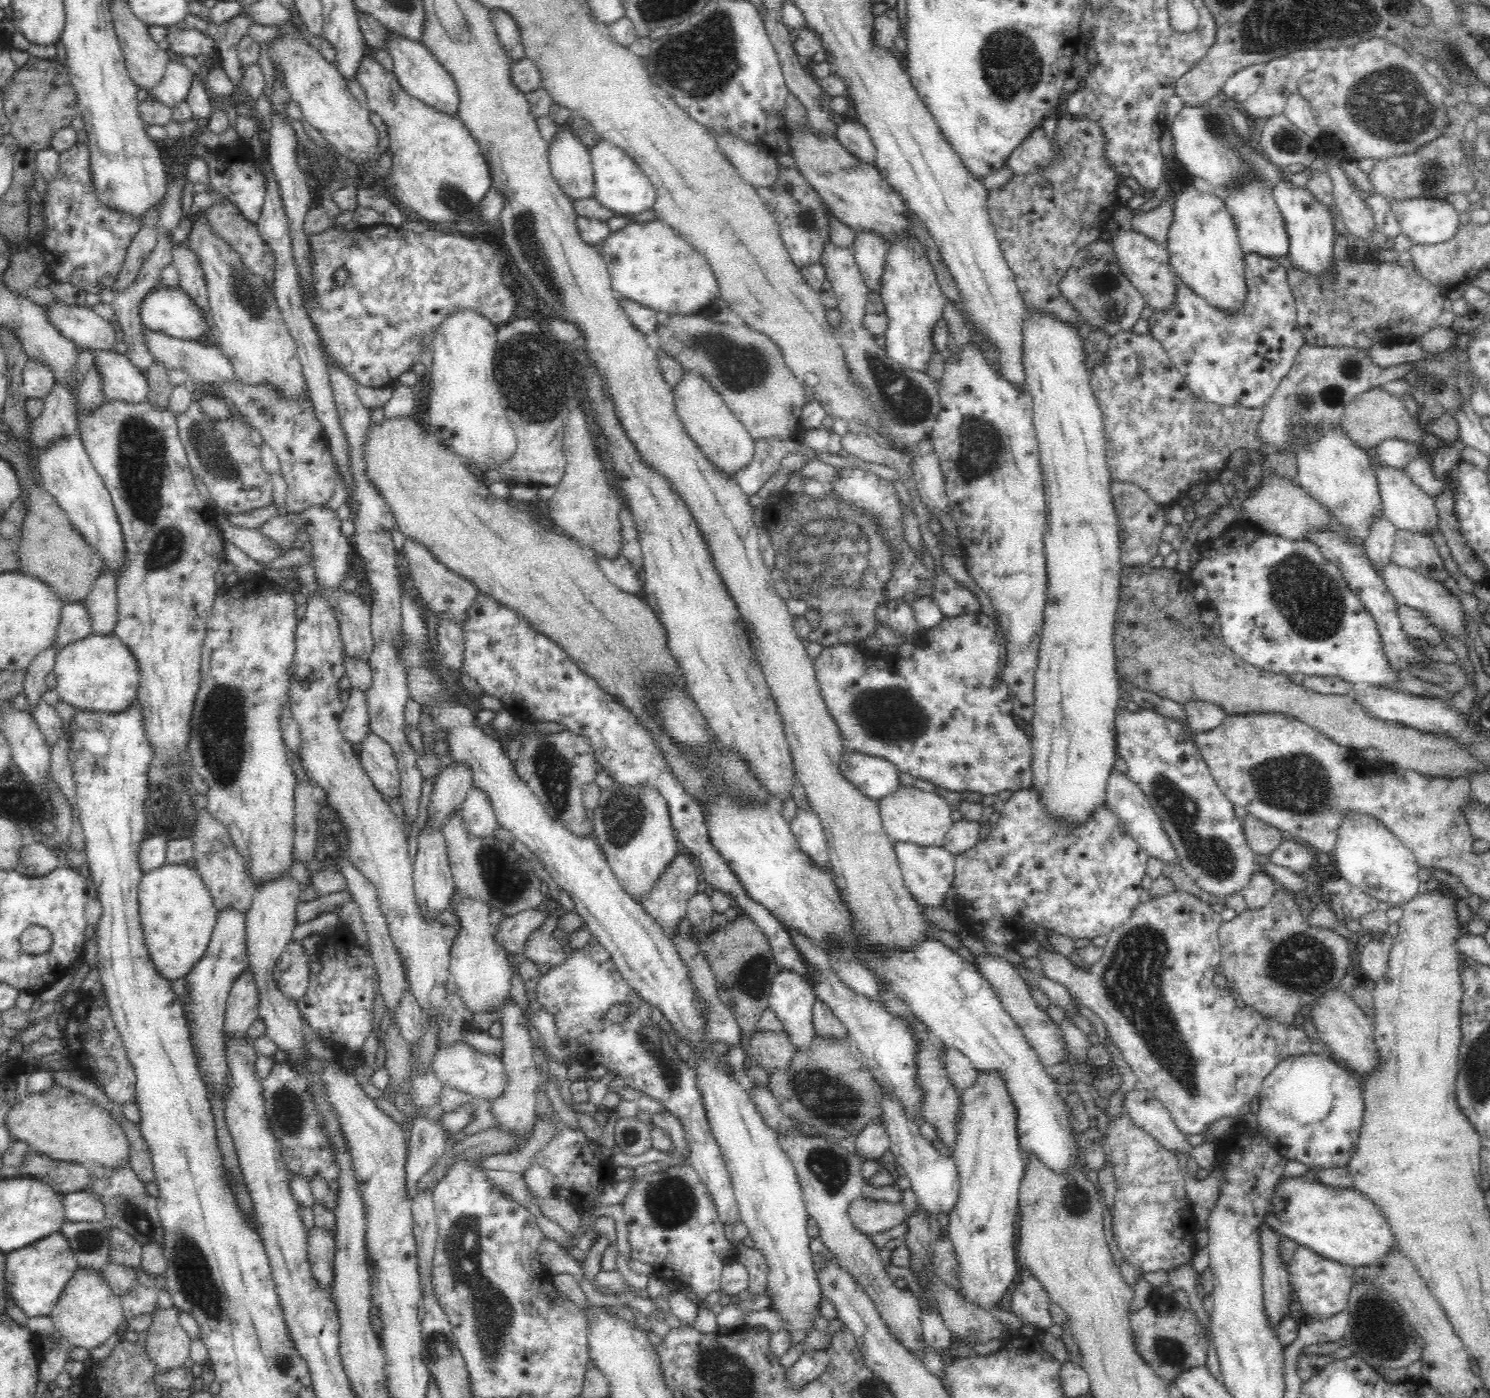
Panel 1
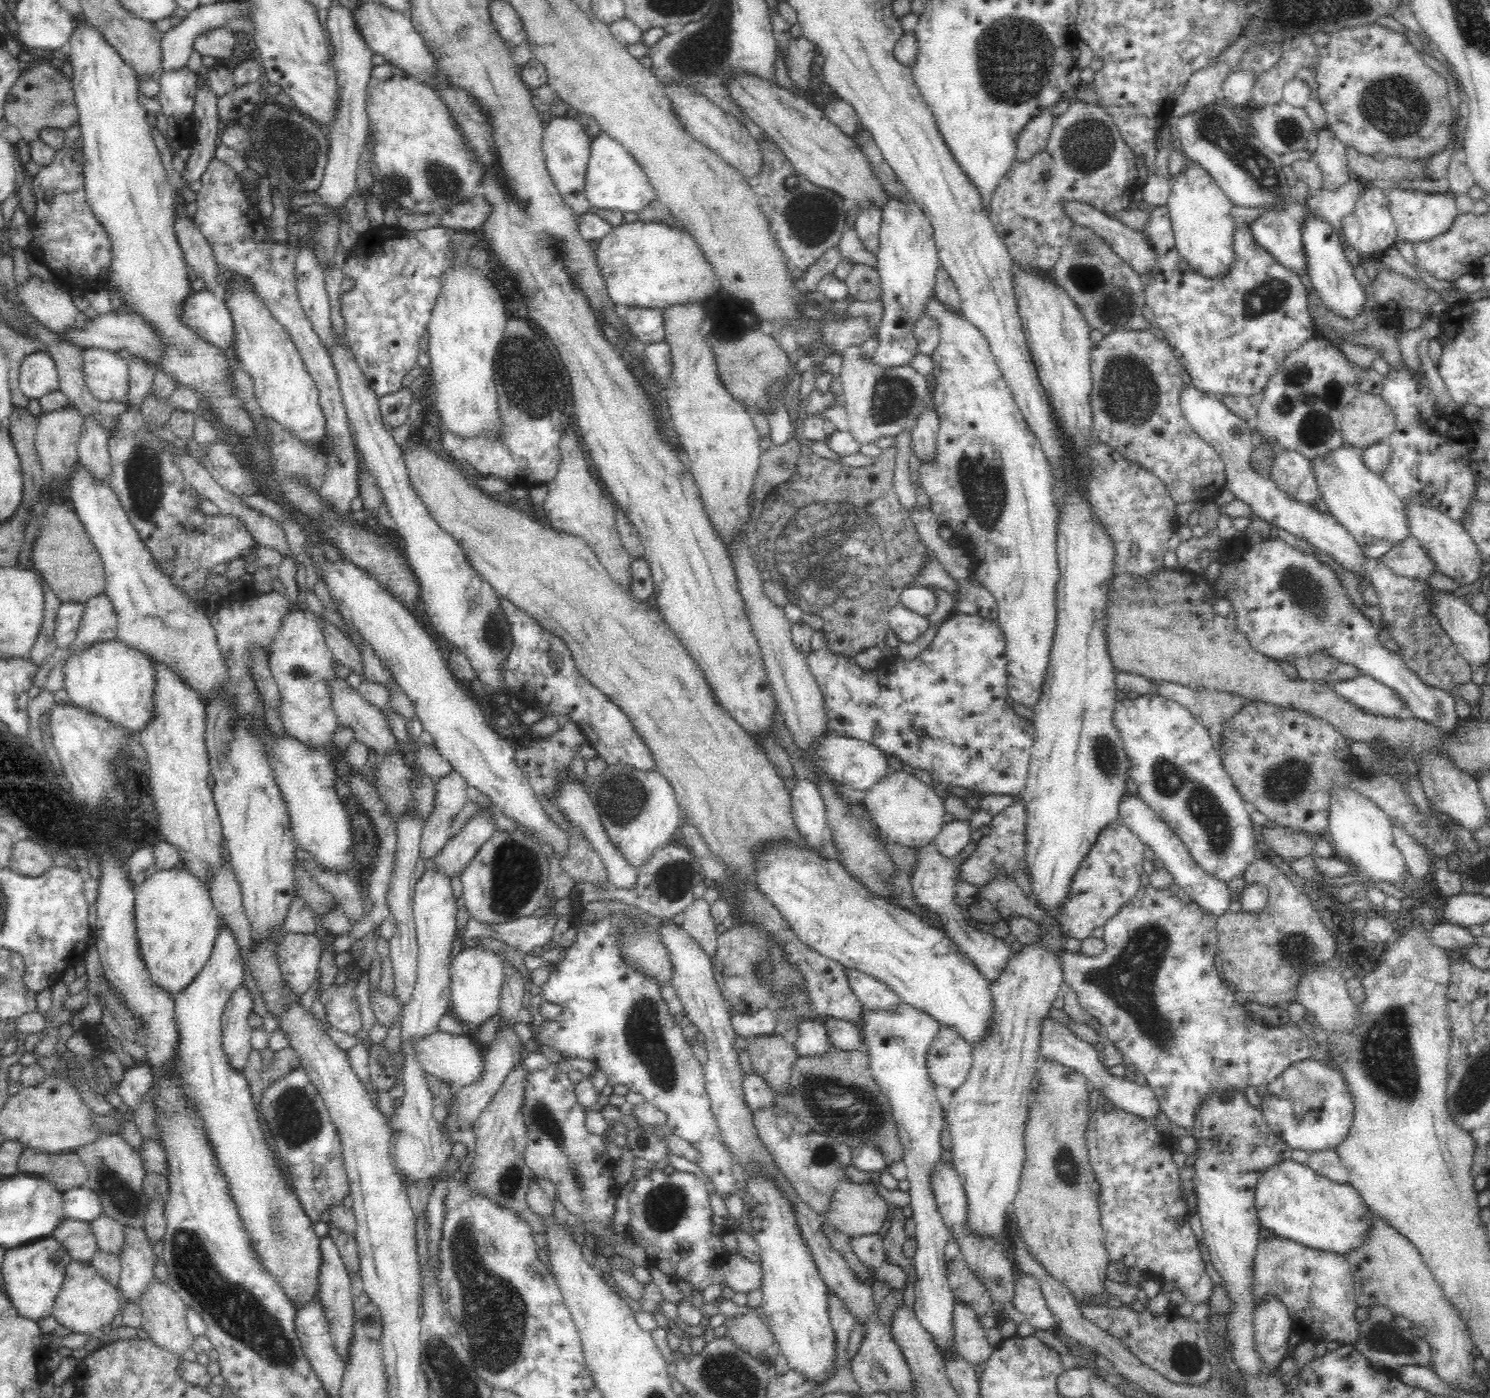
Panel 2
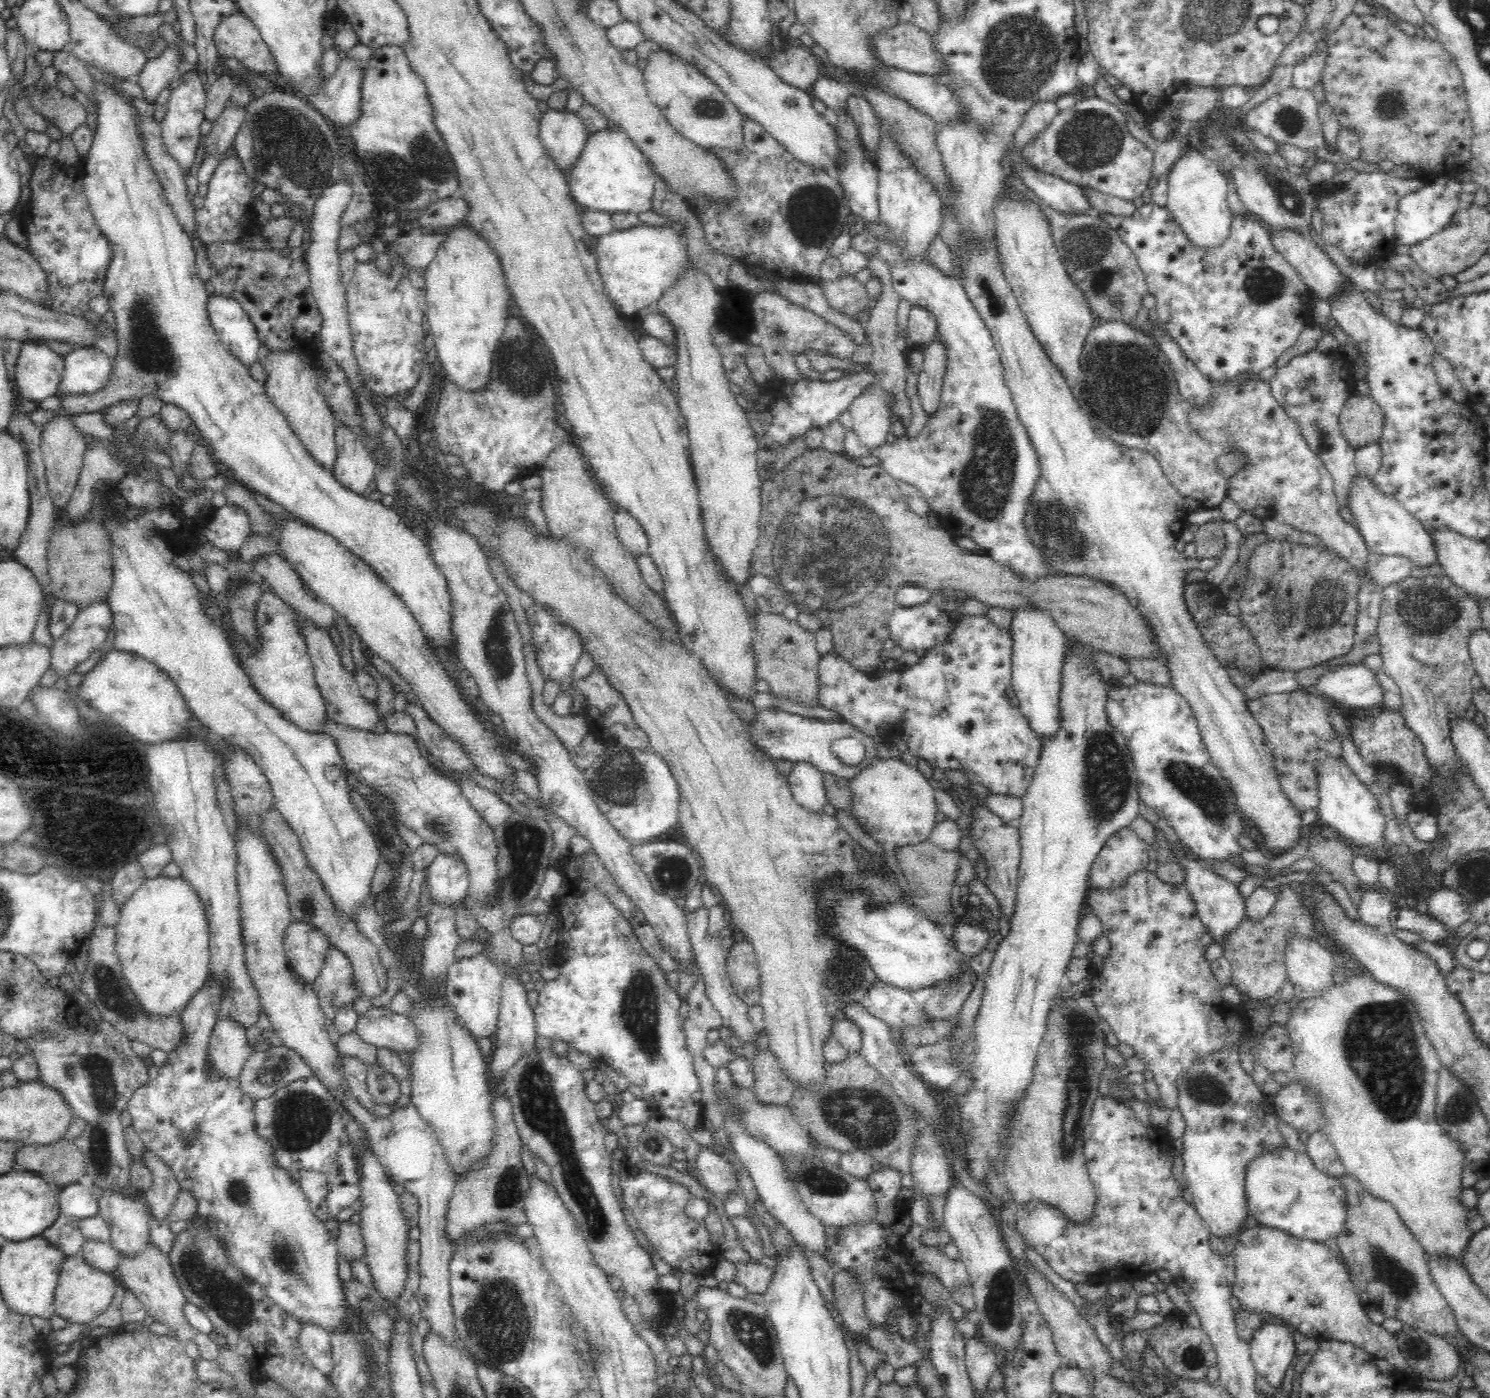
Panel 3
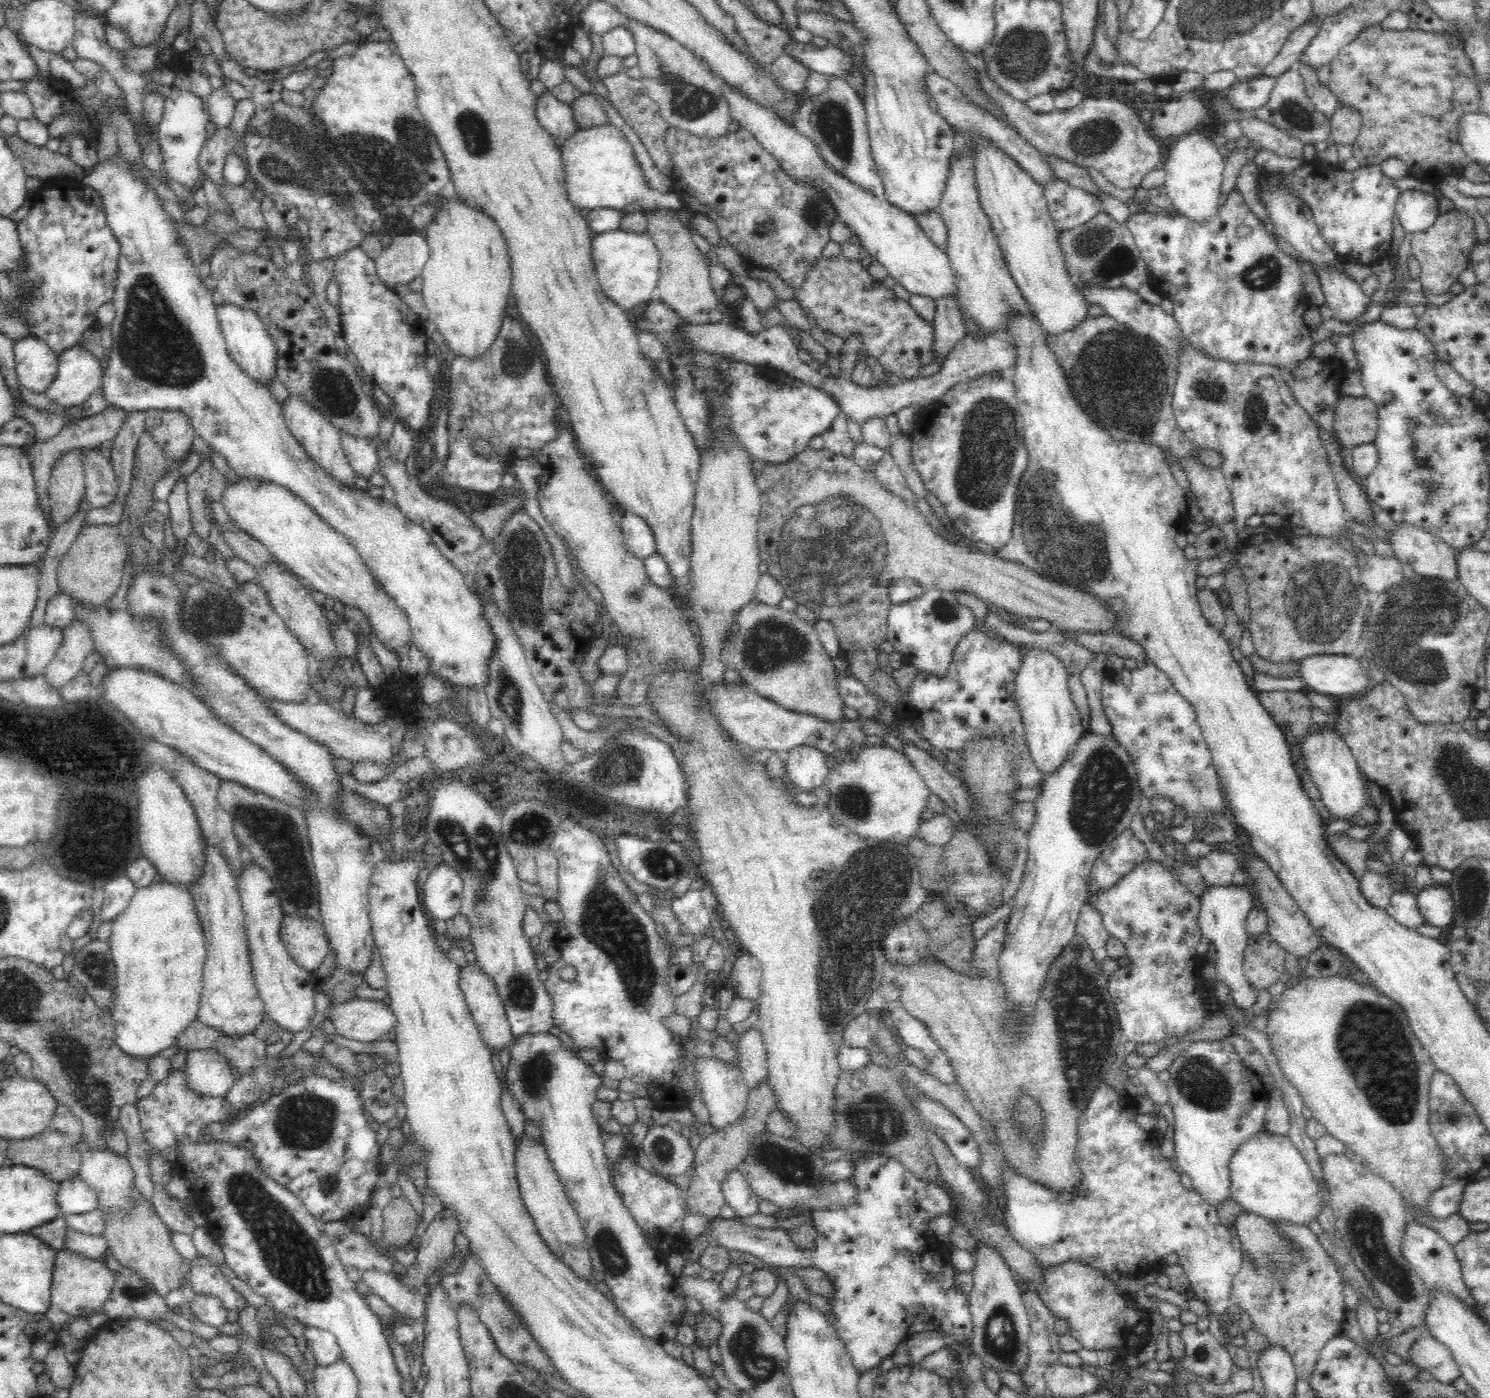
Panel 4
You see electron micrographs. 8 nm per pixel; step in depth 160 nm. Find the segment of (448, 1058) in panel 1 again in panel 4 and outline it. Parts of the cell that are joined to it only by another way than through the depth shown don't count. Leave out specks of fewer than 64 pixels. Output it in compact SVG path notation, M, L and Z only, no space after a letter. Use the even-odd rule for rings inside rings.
M356 998L337 1007L330 1012L329 1020L344 1038L376 1042L397 1026L394 1011L379 1000Z

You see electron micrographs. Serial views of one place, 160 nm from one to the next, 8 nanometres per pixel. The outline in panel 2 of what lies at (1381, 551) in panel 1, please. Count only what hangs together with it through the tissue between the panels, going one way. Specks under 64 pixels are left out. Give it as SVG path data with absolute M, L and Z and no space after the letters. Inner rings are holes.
M1383 556L1375 558L1369 580L1378 593L1378 606L1381 608L1382 618L1388 622L1389 635L1400 645L1400 658L1424 684L1450 693L1458 684L1471 680L1474 668L1458 654L1452 639L1442 630L1438 619L1430 611L1428 599L1424 597L1424 592L1431 586L1429 581L1419 581L1392 572L1383 561Z

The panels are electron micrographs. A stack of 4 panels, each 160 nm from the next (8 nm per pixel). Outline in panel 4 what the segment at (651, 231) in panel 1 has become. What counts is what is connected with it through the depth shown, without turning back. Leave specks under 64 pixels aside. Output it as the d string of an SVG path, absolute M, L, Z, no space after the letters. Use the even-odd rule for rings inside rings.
M619 228L601 232L592 239L592 257L601 290L609 300L629 311L653 297L660 277L661 257L652 235L646 232L628 232Z

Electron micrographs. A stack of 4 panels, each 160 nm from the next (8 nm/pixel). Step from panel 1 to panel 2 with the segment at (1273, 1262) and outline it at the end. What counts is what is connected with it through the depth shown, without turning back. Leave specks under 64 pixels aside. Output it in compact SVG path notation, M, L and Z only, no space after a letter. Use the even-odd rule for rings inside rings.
M1274 1295L1260 1300L1253 1313L1256 1351L1262 1357L1263 1372L1270 1375L1285 1360L1293 1324L1288 1309Z

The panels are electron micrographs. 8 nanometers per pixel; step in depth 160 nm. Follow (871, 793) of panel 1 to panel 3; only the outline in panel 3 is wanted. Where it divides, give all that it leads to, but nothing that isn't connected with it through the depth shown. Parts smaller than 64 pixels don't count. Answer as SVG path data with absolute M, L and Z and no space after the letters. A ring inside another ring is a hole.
M772 708L758 713L755 721L751 725L747 725L747 728L752 733L754 744L758 746L758 749L766 752L766 755L772 760L793 763L806 762L823 774L831 773L845 780L854 780L864 768L868 768L878 757L878 740L866 736L858 728L844 721L829 720L824 722L818 718L806 718ZM849 737L860 741L866 749L865 758L857 766L846 766L831 750L836 740Z

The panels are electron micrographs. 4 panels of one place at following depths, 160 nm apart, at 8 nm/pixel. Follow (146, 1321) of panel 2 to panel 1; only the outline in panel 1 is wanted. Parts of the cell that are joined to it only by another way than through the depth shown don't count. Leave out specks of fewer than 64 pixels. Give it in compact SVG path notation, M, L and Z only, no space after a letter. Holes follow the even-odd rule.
M170 1307L167 1309L156 1309L152 1315L151 1327L147 1330L145 1339L145 1350L150 1361L155 1365L155 1371L171 1371L183 1367L189 1360L191 1338L188 1333L180 1326L178 1321L179 1309Z

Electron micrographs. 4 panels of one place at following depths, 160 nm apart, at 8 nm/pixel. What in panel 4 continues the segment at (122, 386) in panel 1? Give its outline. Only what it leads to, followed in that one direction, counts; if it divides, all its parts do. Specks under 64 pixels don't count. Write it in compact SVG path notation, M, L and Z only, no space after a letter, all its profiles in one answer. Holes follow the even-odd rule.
M80 346L58 355L58 370L46 397L71 410L79 408L103 384L104 359Z

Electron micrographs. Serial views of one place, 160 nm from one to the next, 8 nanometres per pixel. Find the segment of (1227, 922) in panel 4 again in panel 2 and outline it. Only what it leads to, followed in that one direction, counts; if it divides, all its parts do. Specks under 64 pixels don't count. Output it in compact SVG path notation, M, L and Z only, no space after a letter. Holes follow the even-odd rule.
M1127 792L1122 796L1118 808L1118 822L1124 823L1136 834L1145 848L1153 850L1155 858L1162 860L1164 868L1172 874L1175 884L1184 889L1206 912L1219 917L1228 911L1232 892L1227 884L1214 879L1214 876L1207 875L1202 868L1198 867L1198 864L1195 864L1182 841L1164 821L1157 819L1156 814L1140 799L1140 796L1133 796Z

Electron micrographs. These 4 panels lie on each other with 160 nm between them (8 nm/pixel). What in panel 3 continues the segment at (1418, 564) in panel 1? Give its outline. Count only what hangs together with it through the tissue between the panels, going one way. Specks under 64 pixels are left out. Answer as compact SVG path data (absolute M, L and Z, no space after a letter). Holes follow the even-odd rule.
M1369 553L1367 560L1367 573L1374 584L1384 587L1397 583L1411 575L1416 568L1405 556L1399 554L1379 555Z

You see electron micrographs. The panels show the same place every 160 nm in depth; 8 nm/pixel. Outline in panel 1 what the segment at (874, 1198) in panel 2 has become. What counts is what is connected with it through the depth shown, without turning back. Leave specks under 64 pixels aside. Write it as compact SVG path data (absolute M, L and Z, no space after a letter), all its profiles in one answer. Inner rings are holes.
M858 1197L850 1203L850 1221L863 1235L890 1231L907 1220L904 1205L898 1202L862 1199Z

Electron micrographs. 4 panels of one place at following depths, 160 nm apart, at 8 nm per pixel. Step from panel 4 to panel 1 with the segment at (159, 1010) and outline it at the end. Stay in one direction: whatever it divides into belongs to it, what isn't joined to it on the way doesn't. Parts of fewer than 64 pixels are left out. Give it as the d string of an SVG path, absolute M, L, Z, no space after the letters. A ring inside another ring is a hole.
M164 863L161 868L144 873L138 889L139 919L143 928L145 945L152 962L167 980L178 980L204 956L212 930L216 924L218 908L196 868L184 863Z

